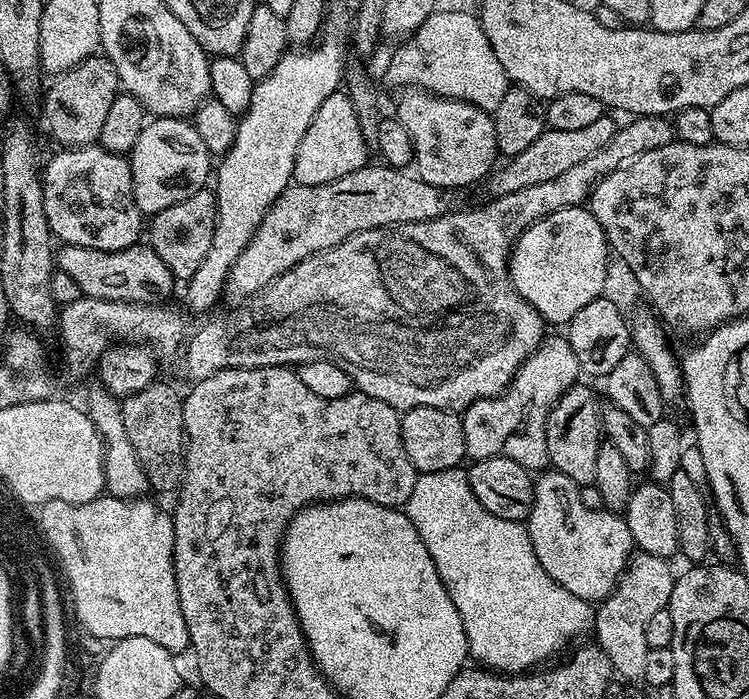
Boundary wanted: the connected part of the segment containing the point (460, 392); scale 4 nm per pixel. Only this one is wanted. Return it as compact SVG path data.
M637 116L629 119L629 124L621 123L616 129L614 138L602 146L602 150L590 154L590 158L578 162L578 166L571 167L563 174L558 174L558 178L553 178L550 182L541 182L539 186L526 186L526 190L514 190L514 194L497 196L489 199L489 204L484 204L481 208L472 208L469 212L459 212L454 210L445 216L436 217L428 221L412 221L409 224L396 224L384 228L362 230L354 233L342 242L338 242L333 248L324 252L315 253L307 257L304 261L298 262L292 269L282 273L276 279L269 282L259 293L247 302L233 307L233 312L228 312L225 316L216 316L213 320L208 320L192 336L192 341L188 344L188 353L184 356L184 364L195 374L207 374L210 372L221 372L223 368L278 368L281 366L296 366L301 363L302 358L312 358L319 354L321 357L332 360L352 380L353 385L359 391L364 392L370 398L378 398L386 402L397 410L407 410L418 406L434 406L447 412L457 414L463 413L474 402L485 400L491 396L499 396L508 383L514 378L514 374L526 362L530 354L540 345L540 341L545 339L546 321L540 317L538 310L530 306L514 290L511 280L508 279L508 257L512 251L518 237L533 224L535 220L541 220L551 212L557 212L563 208L575 208L583 205L589 199L590 193L600 177L618 170L624 164L628 164L634 158L654 150L658 146L666 146L673 143L674 124L668 116Z

